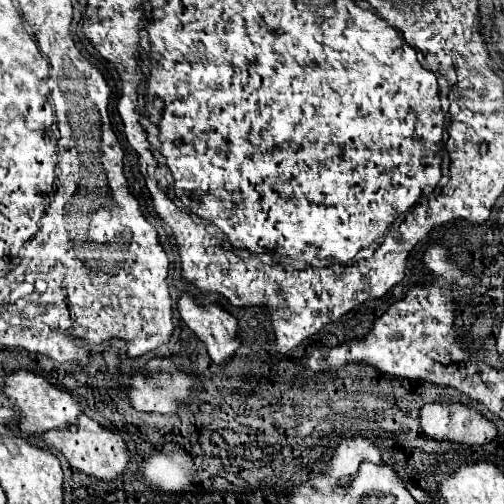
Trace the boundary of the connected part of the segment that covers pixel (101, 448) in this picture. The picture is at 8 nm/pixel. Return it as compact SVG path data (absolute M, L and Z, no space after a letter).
M81 414L81 418L77 418L75 432L71 432L69 428L67 430L49 430L41 438L49 448L55 448L57 452L61 452L67 458L71 468L77 468L77 470L81 470L89 476L101 478L101 480L117 478L119 474L125 472L125 464L129 462L129 452L123 444L123 438L117 432L101 428L95 420L91 420L85 414Z

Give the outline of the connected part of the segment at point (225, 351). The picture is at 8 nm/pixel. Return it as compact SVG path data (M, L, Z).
M183 294L179 300L179 314L183 322L205 342L209 356L217 366L225 366L237 356L241 346L239 324L221 306L199 306L191 294Z

